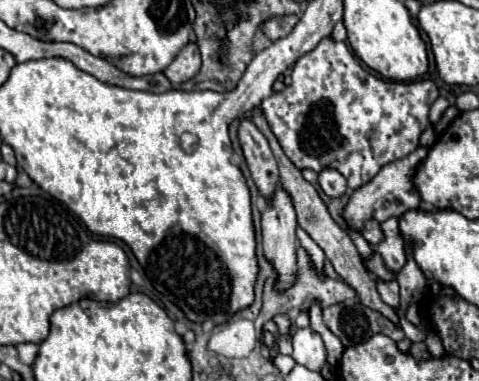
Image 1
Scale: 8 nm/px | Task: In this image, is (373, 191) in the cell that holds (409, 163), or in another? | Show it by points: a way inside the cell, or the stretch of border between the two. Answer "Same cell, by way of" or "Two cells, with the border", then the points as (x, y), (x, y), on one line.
Same cell, by way of (392, 181)

